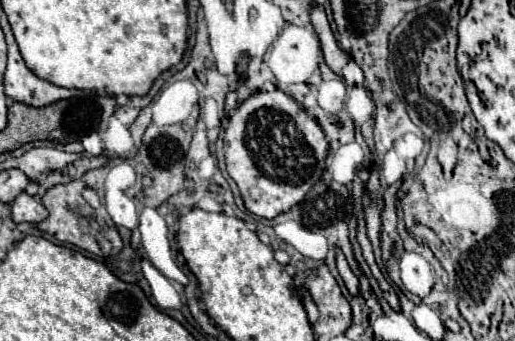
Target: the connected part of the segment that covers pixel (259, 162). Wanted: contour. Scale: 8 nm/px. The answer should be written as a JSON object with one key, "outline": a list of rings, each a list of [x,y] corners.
{"outline":[[[279,89],[257,91],[245,99],[231,115],[223,139],[227,173],[237,183],[247,211],[265,219],[297,205],[325,171],[329,143],[323,129],[293,97]]]}

